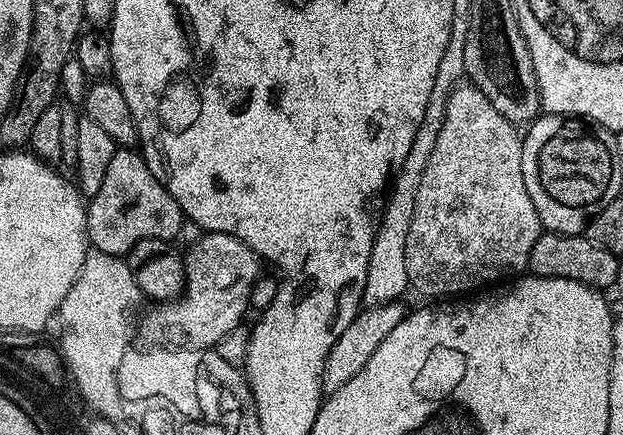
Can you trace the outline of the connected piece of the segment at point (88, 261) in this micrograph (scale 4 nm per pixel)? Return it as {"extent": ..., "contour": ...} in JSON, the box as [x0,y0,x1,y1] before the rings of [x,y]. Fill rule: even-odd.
{"extent":[59,252,143,417],"contour":[[[90,252],[85,255],[85,263],[67,296],[61,301],[59,322],[61,318],[61,356],[68,356],[73,370],[77,373],[82,390],[88,394],[89,401],[96,403],[101,410],[114,417],[120,417],[114,408],[114,394],[119,390],[117,369],[123,358],[125,346],[121,342],[121,330],[132,331],[135,326],[133,317],[137,314],[137,305],[143,302],[139,284],[135,284],[135,276],[131,272],[128,261],[116,254],[99,254]]]}

